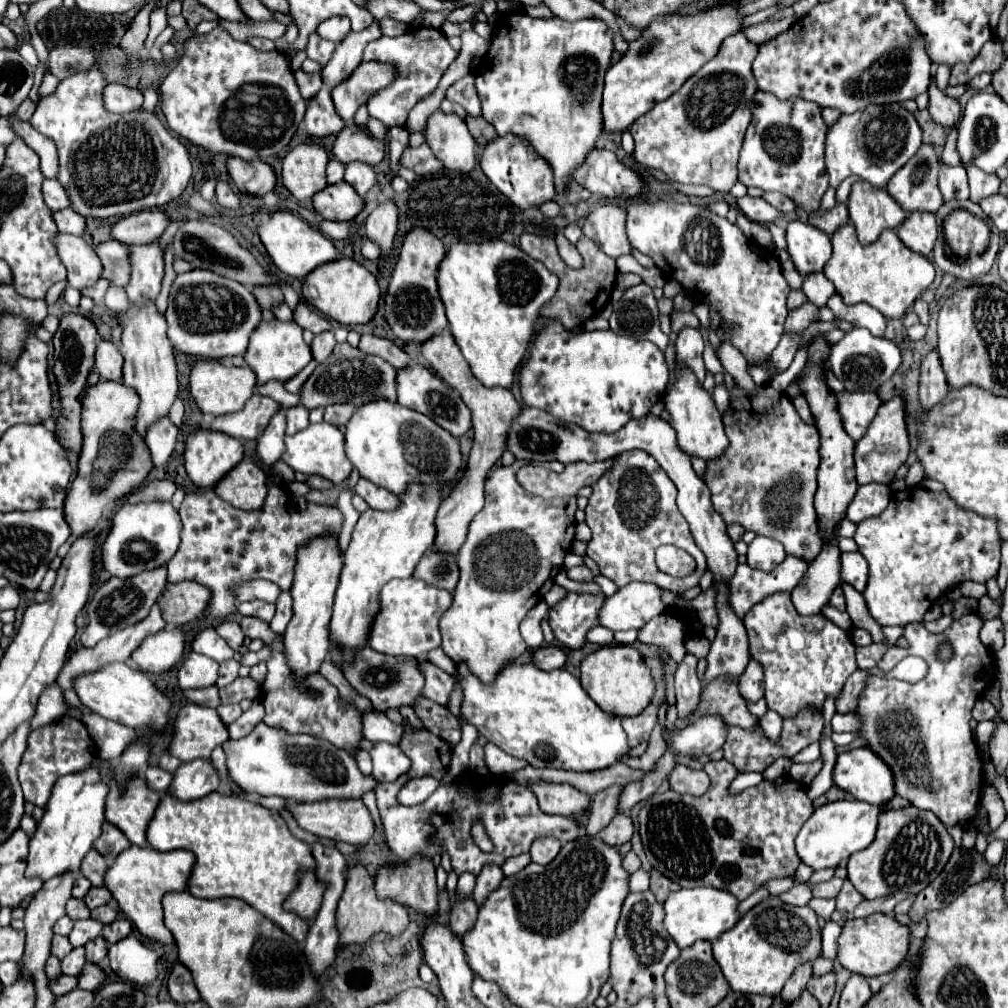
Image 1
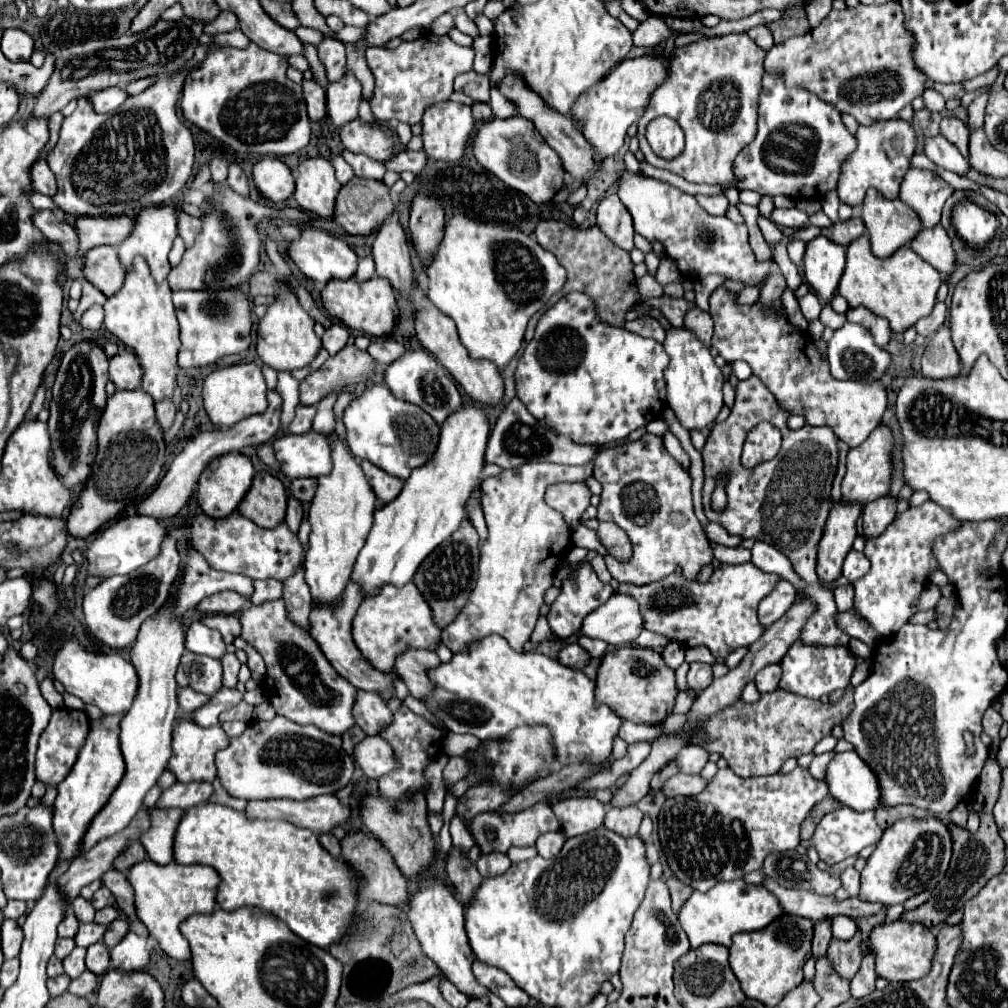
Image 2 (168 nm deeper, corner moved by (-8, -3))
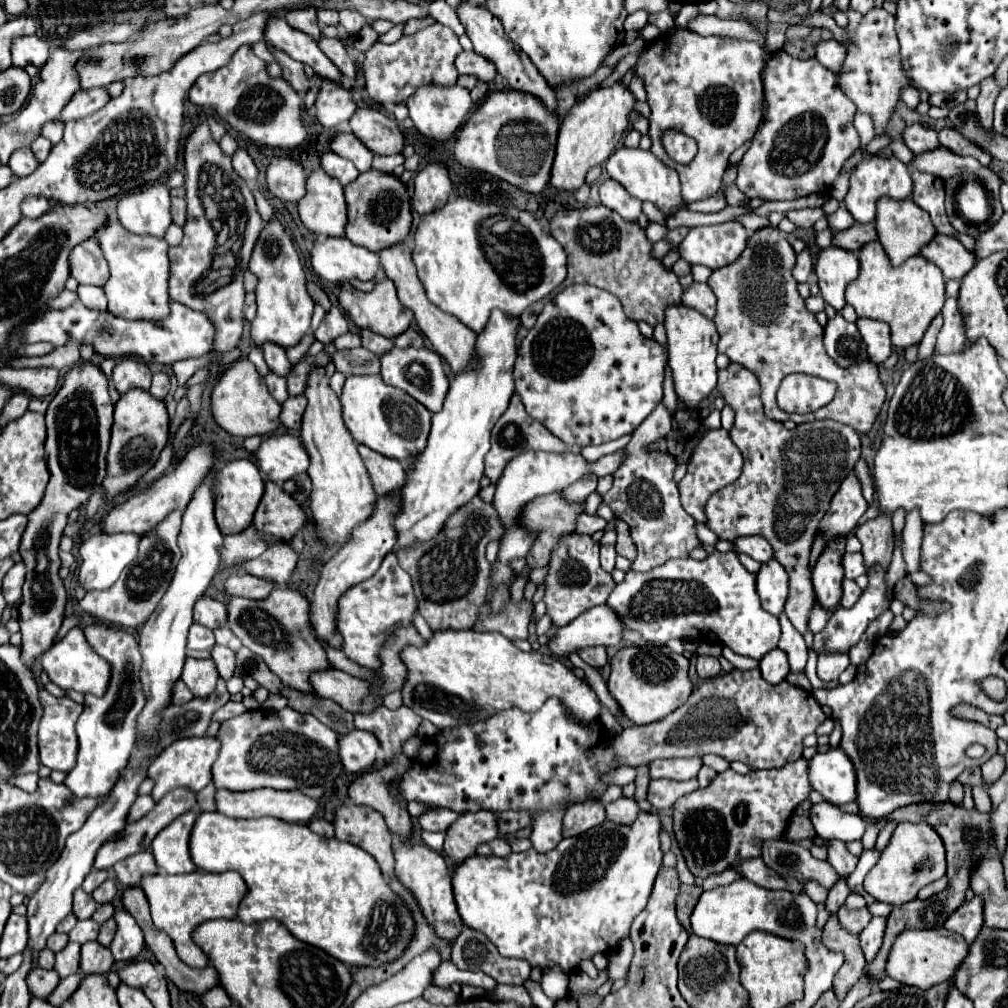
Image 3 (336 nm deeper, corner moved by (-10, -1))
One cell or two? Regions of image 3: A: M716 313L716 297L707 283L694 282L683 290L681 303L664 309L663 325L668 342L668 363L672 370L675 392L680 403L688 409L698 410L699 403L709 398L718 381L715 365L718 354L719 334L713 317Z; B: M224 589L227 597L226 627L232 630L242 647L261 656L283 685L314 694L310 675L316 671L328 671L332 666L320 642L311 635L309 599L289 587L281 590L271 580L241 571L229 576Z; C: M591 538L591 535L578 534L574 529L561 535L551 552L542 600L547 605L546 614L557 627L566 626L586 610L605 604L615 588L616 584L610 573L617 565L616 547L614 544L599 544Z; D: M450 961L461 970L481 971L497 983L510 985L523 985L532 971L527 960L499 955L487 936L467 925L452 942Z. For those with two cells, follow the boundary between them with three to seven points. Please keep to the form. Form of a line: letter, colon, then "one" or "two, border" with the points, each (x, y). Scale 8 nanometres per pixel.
A: two, border (681, 303), (693, 307), (711, 319)
B: two, border (275, 586), (263, 598), (252, 599), (241, 595), (232, 595), (227, 598)
C: two, border (600, 544), (599, 563), (610, 572)
D: one

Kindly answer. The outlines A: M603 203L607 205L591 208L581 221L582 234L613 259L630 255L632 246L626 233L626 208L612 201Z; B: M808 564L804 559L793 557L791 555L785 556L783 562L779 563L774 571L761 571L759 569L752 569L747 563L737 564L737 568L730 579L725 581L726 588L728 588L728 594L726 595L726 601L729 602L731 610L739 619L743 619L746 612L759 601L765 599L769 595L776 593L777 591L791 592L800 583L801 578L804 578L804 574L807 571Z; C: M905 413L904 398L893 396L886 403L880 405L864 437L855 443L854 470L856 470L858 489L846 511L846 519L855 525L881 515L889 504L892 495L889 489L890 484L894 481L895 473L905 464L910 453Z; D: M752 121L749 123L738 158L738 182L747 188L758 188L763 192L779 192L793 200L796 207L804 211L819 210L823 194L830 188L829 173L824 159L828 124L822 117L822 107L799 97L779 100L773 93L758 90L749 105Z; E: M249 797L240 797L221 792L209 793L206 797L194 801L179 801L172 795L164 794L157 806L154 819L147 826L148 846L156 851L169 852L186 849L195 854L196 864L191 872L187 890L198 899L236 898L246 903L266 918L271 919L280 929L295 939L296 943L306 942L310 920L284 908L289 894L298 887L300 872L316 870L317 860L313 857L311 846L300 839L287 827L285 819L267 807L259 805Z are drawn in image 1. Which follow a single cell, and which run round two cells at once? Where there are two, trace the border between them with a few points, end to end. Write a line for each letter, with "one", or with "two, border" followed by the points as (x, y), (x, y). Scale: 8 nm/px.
A: one
B: one
C: two, border (858, 486), (872, 482), (880, 482), (889, 486)
D: one
E: one

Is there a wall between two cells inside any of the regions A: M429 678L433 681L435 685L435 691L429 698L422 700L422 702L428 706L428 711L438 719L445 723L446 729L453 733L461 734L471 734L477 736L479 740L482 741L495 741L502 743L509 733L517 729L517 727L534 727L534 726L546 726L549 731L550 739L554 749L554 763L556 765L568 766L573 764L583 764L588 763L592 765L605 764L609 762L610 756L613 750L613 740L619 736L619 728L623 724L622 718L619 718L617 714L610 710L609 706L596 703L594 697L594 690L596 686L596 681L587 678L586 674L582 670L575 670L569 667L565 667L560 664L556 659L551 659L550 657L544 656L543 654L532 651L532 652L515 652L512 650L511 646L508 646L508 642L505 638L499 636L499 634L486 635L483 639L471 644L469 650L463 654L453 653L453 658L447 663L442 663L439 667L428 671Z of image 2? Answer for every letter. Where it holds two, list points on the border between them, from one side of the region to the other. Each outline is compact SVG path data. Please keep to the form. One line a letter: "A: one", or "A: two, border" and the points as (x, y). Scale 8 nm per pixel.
A: one

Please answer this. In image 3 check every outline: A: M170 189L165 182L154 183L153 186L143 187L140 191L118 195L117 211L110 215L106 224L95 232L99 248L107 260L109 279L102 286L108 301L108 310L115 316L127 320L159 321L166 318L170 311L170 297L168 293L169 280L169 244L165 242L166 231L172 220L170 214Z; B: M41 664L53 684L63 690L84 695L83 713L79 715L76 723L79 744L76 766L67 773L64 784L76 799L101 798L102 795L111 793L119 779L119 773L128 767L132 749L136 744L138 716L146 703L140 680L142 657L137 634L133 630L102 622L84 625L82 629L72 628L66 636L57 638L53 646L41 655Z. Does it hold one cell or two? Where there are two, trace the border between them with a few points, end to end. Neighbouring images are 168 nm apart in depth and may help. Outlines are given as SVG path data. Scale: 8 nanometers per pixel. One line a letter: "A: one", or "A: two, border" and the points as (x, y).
A: two, border (115, 214), (119, 222), (132, 233), (150, 234), (163, 239)
B: two, border (82, 629), (90, 647), (110, 666), (109, 682), (102, 694), (83, 694)

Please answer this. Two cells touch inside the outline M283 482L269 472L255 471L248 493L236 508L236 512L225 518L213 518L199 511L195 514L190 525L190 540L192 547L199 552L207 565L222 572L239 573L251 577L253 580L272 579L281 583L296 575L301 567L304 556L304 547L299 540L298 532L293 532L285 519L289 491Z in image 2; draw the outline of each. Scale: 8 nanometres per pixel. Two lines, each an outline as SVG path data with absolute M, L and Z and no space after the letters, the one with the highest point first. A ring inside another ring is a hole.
M255 471L248 493L236 508L257 526L275 529L284 522L289 491L269 472Z
M199 511L190 525L192 547L213 570L239 573L253 580L272 579L281 583L296 575L303 562L304 547L297 534L289 528L287 521L280 522L275 529L265 528L257 526L238 511L225 518L209 517Z

